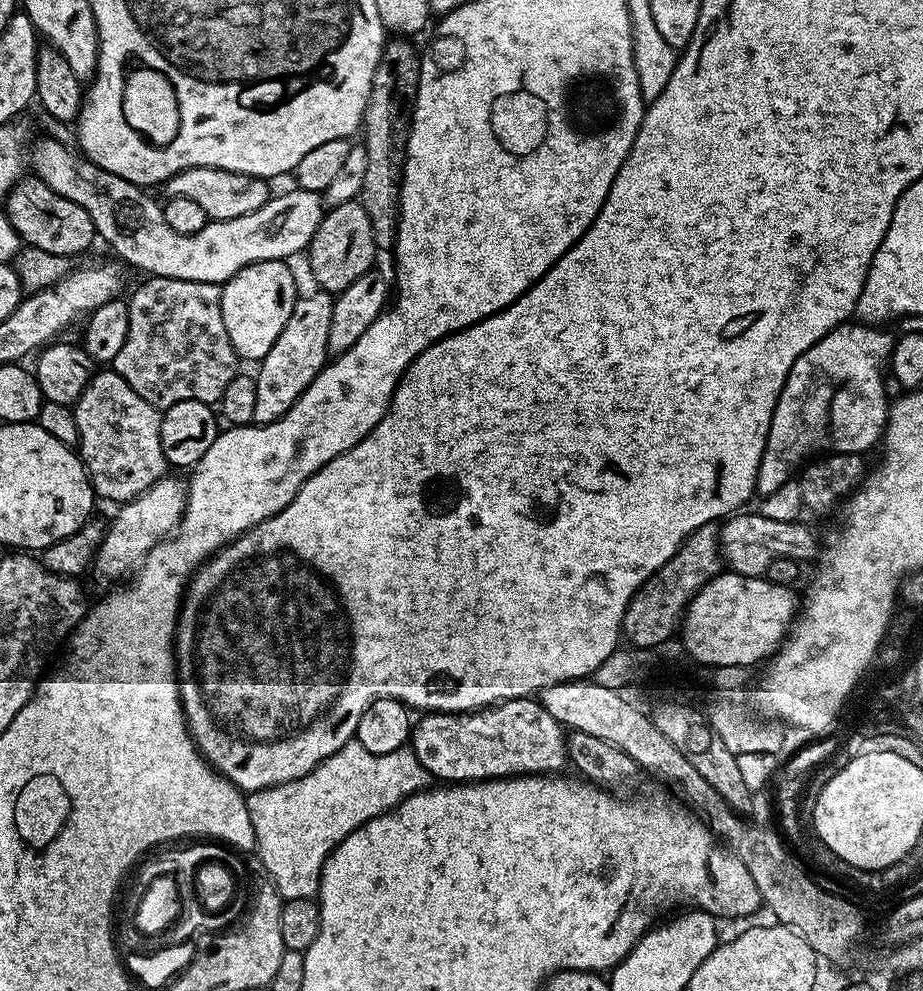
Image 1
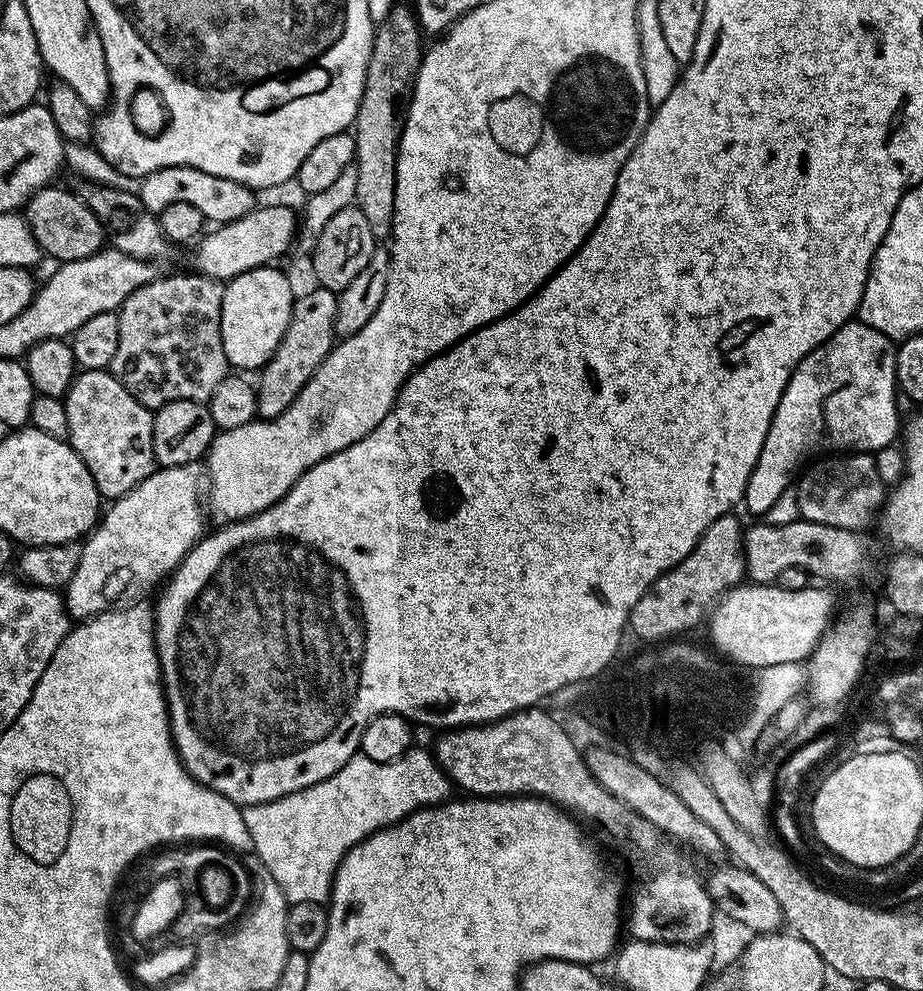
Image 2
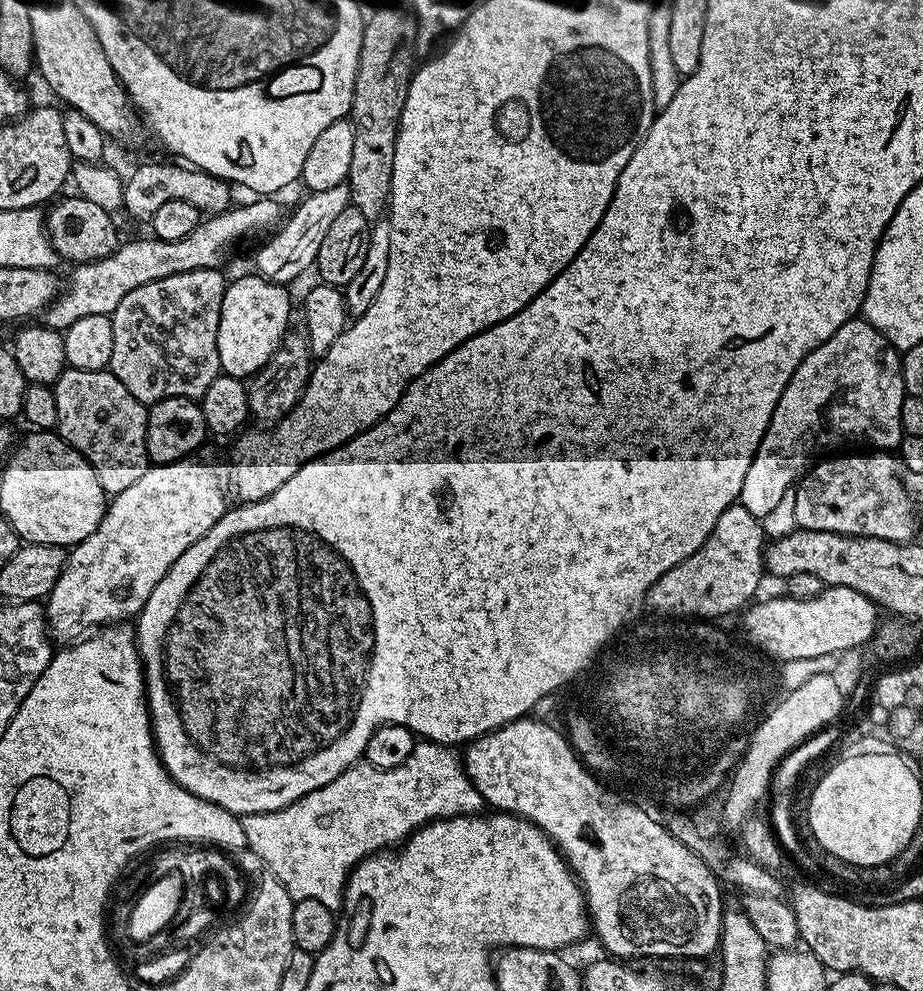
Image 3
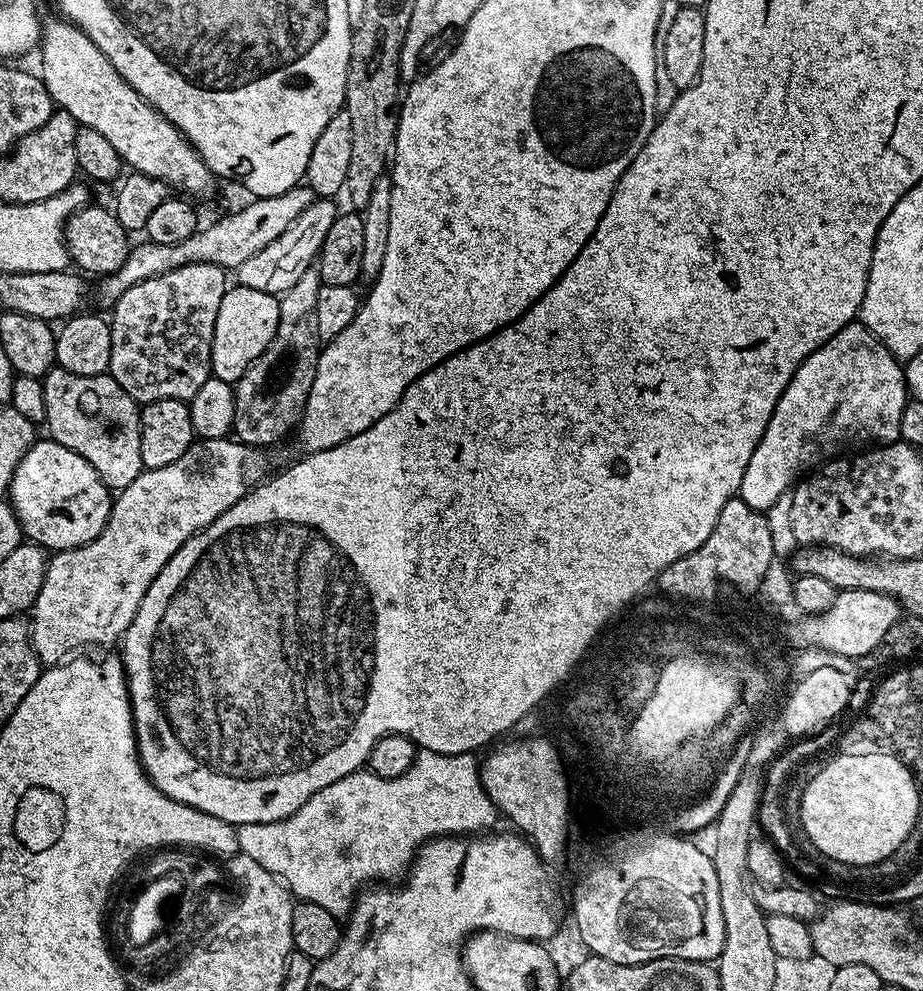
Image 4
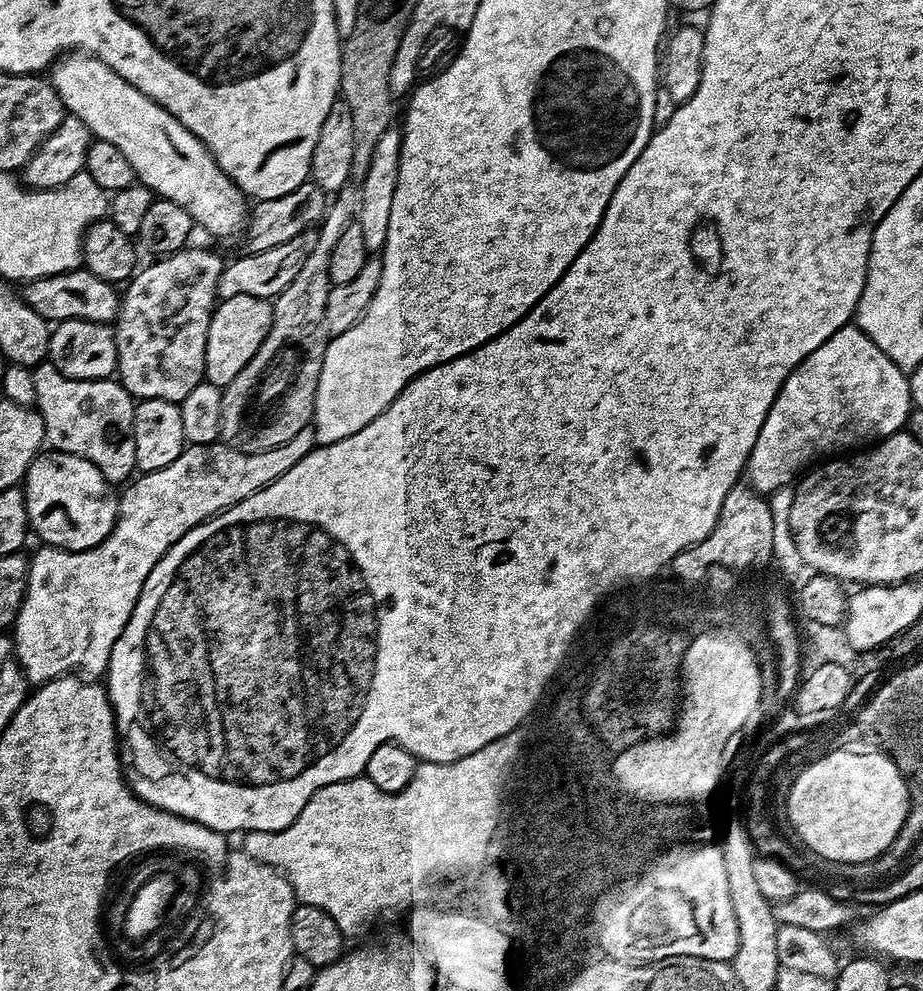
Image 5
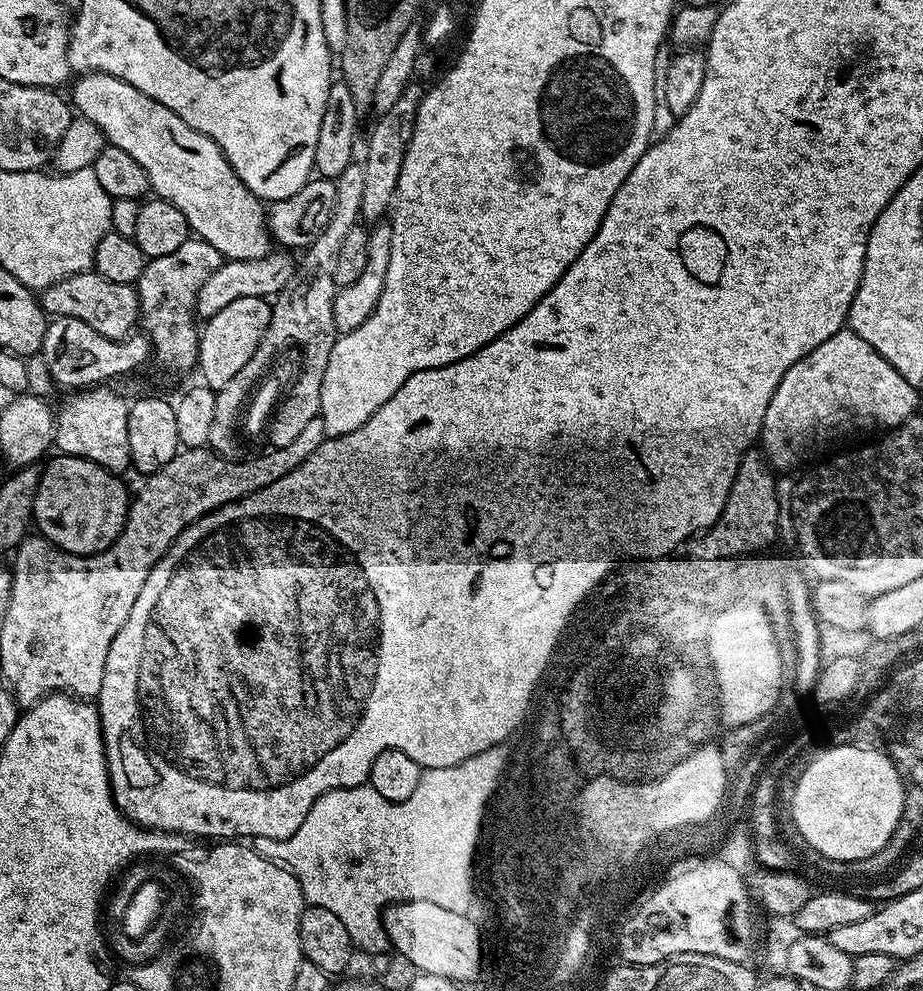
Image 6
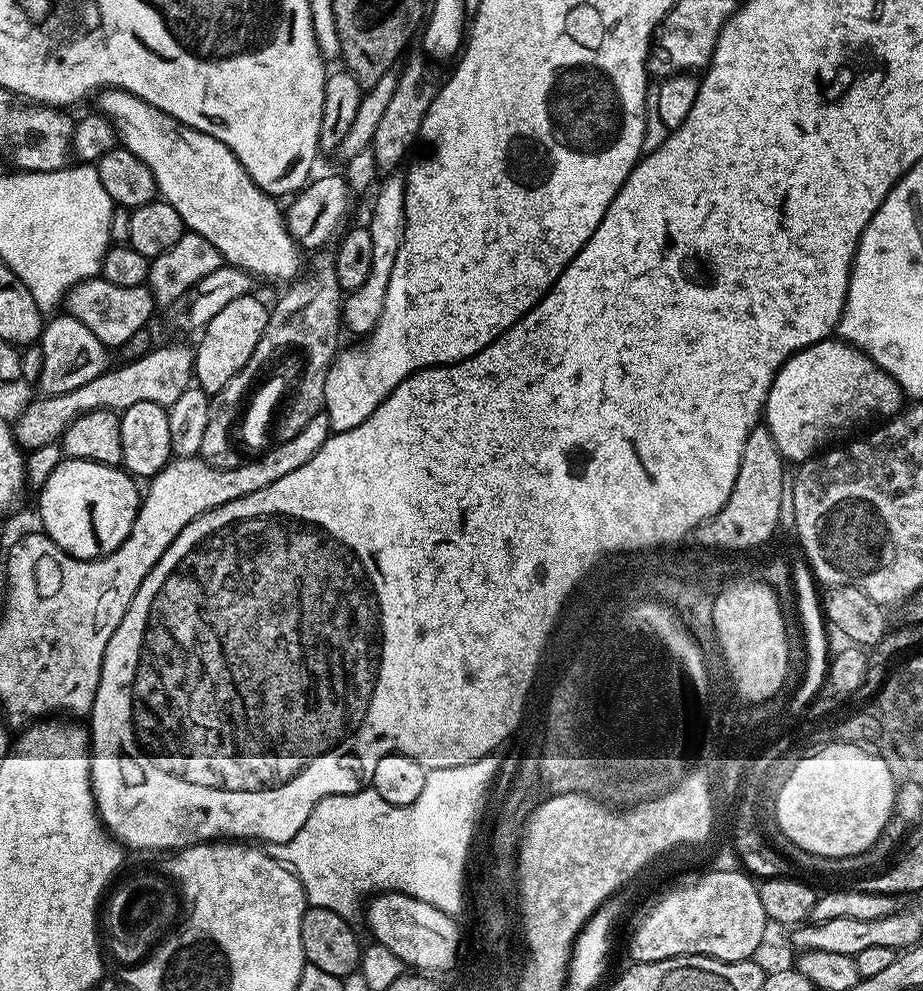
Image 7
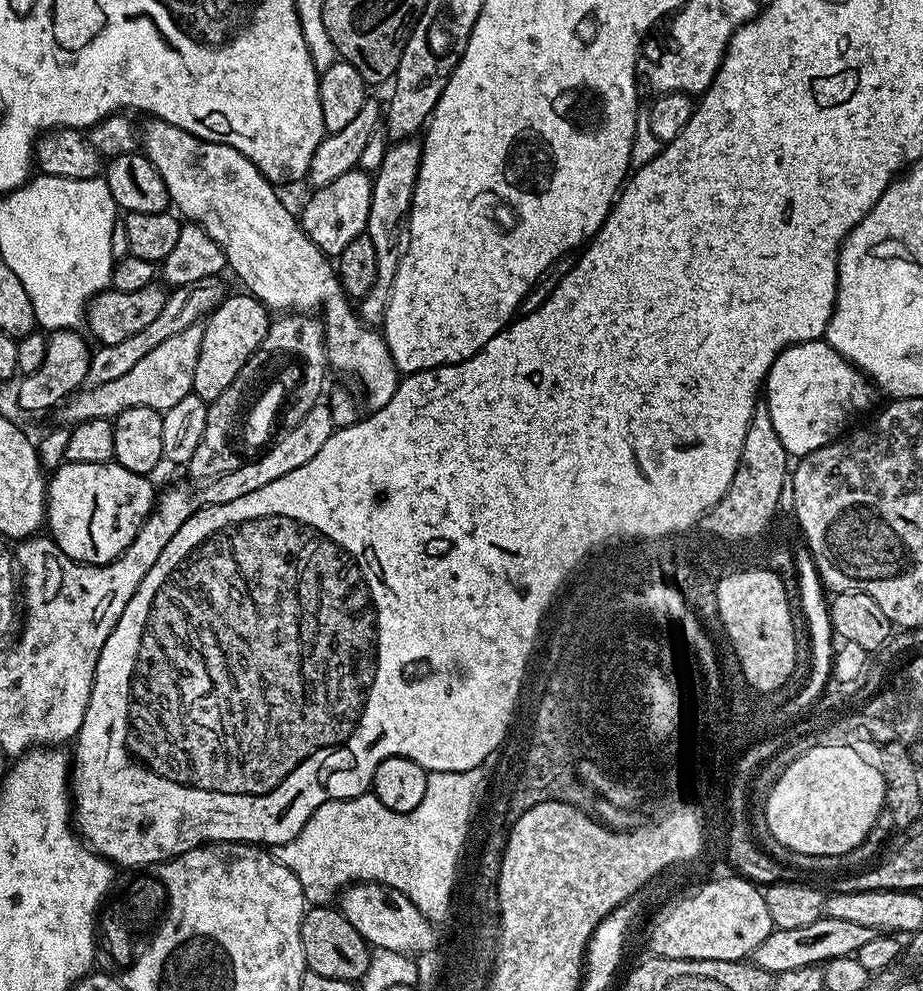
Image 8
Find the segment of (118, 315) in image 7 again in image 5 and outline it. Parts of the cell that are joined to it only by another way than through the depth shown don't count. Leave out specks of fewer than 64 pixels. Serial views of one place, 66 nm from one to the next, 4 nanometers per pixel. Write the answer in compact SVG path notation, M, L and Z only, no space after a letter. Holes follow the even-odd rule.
M81 266L70 272L43 276L37 280L29 280L23 285L22 298L34 311L49 322L62 320L89 320L95 324L111 325L120 313L119 291L115 292L109 281L98 278L93 272Z

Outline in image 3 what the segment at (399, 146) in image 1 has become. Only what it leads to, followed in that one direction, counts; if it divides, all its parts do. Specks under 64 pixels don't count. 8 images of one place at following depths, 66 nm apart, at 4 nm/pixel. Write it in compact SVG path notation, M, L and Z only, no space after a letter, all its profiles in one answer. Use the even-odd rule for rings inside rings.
M380 8L364 22L358 74L354 82L350 119L356 125L350 174L346 181L351 207L362 210L370 222L389 211L392 175L400 115L406 106L408 83L412 80L412 44L417 43L417 21L396 8Z

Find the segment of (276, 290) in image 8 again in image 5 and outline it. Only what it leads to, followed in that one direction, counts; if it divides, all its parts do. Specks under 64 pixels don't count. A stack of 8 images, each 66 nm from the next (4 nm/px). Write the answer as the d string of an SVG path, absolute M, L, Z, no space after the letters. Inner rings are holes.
M72 50L61 55L50 73L50 79L58 98L64 103L67 115L82 118L92 131L96 140L110 142L110 146L118 146L122 154L126 154L130 166L134 170L137 181L144 184L159 199L178 202L182 210L192 216L193 225L205 228L212 236L241 235L250 211L249 201L230 177L216 164L215 156L211 156L205 144L194 135L178 118L174 118L156 100L150 99L142 90L138 90L126 78L122 78L106 62L84 50Z

